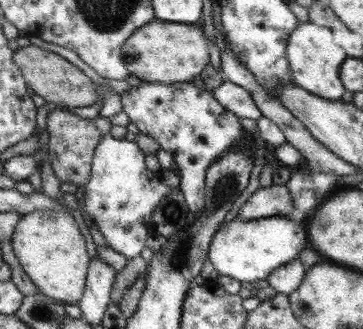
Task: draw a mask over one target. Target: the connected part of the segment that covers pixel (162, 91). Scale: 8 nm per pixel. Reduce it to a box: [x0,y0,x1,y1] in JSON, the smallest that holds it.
[121,81,250,216]

